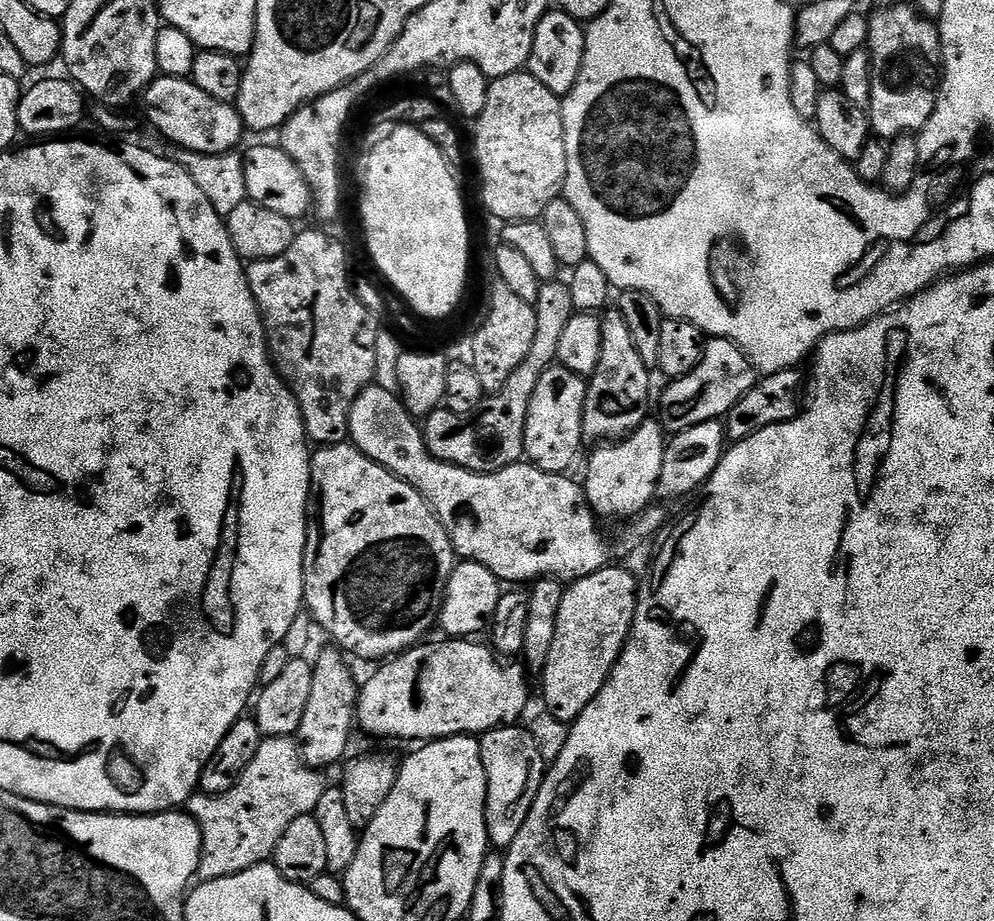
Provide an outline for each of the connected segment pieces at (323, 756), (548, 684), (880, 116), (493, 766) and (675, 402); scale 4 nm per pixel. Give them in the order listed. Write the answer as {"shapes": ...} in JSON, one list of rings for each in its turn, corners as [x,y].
{"shapes":[[[[328,647],[332,648],[326,649],[312,664],[314,686],[306,702],[306,714],[302,714],[302,726],[298,726],[296,731],[300,757],[317,770],[328,770],[331,764],[339,765],[349,755],[348,743],[352,740],[356,704],[360,700],[360,688],[352,681],[352,672],[344,661],[345,653],[339,647]]],[[[609,566],[590,574],[581,580],[573,580],[564,589],[562,606],[558,610],[554,646],[546,658],[542,675],[544,675],[544,704],[547,715],[558,718],[562,723],[571,725],[594,702],[598,690],[608,681],[612,667],[618,662],[620,651],[628,640],[634,622],[636,602],[638,599],[638,580],[624,568]]],[[[911,3],[888,4],[868,16],[870,34],[866,45],[872,56],[872,93],[867,114],[870,128],[879,139],[885,142],[897,140],[900,136],[920,134],[925,131],[936,109],[936,98],[940,90],[944,51],[940,41],[940,29],[928,20]]],[[[508,724],[492,728],[479,737],[482,766],[486,770],[486,826],[491,847],[506,850],[518,838],[518,830],[522,830],[522,822],[530,814],[534,806],[534,798],[544,781],[546,765],[542,754],[538,754],[538,746],[534,746],[534,738],[529,729],[516,728]]],[[[709,339],[704,346],[704,357],[690,374],[671,381],[668,389],[660,396],[660,413],[658,419],[665,433],[675,434],[682,430],[690,430],[690,426],[698,426],[702,422],[720,420],[756,385],[758,373],[752,367],[752,361],[736,344],[729,340]]]]}

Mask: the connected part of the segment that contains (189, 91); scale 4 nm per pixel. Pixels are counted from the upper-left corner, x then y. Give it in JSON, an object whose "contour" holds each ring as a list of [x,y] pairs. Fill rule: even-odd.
{"contour":[[[157,75],[143,94],[144,112],[148,120],[165,136],[168,144],[176,144],[198,154],[222,154],[241,147],[246,136],[242,118],[233,105],[210,98],[198,90],[191,79]]]}

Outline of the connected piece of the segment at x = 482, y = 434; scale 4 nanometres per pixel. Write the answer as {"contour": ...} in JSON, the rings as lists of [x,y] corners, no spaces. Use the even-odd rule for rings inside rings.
{"contour":[[[559,279],[541,283],[535,306],[538,314],[538,334],[534,334],[534,347],[526,357],[526,362],[522,362],[522,366],[518,366],[518,370],[510,374],[506,386],[485,395],[478,410],[470,414],[459,416],[449,408],[441,406],[423,421],[424,441],[434,458],[471,472],[497,472],[525,459],[524,435],[530,397],[538,387],[538,378],[542,378],[542,374],[546,374],[546,370],[556,364],[560,335],[566,322],[570,322],[576,312],[574,298],[570,298],[567,283]]]}

